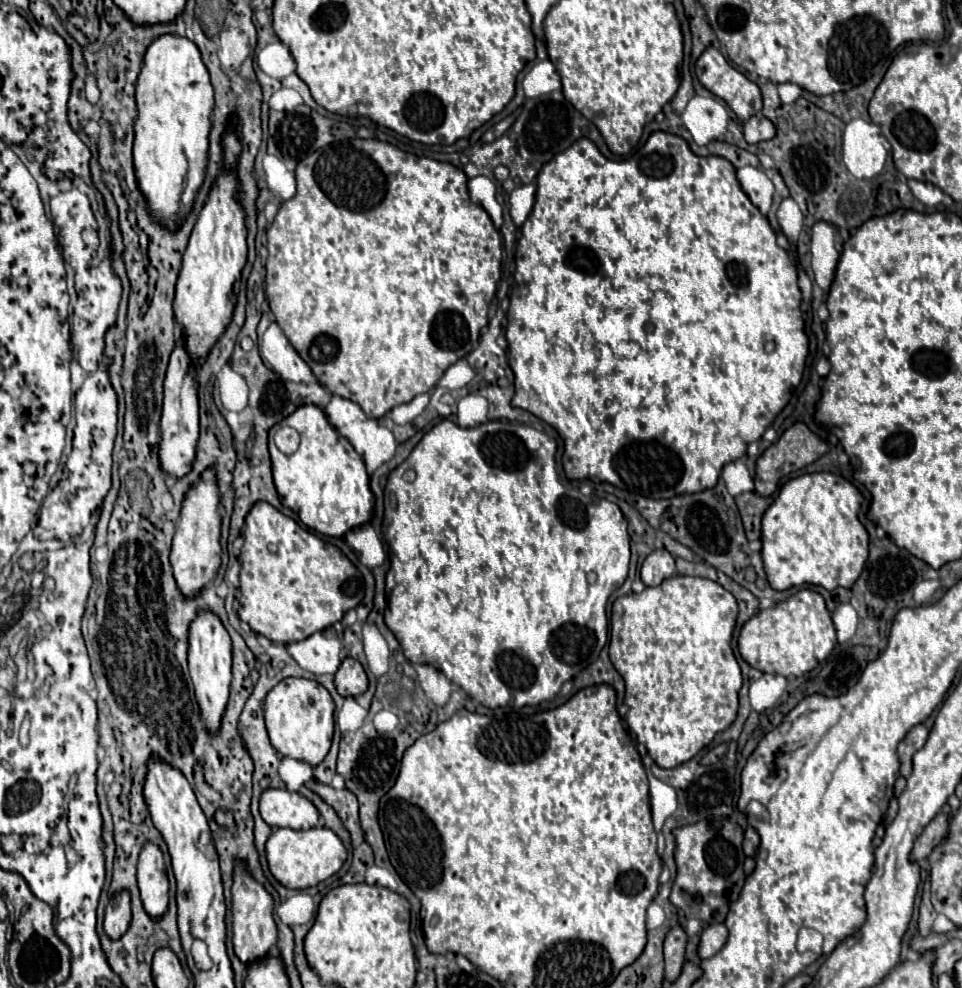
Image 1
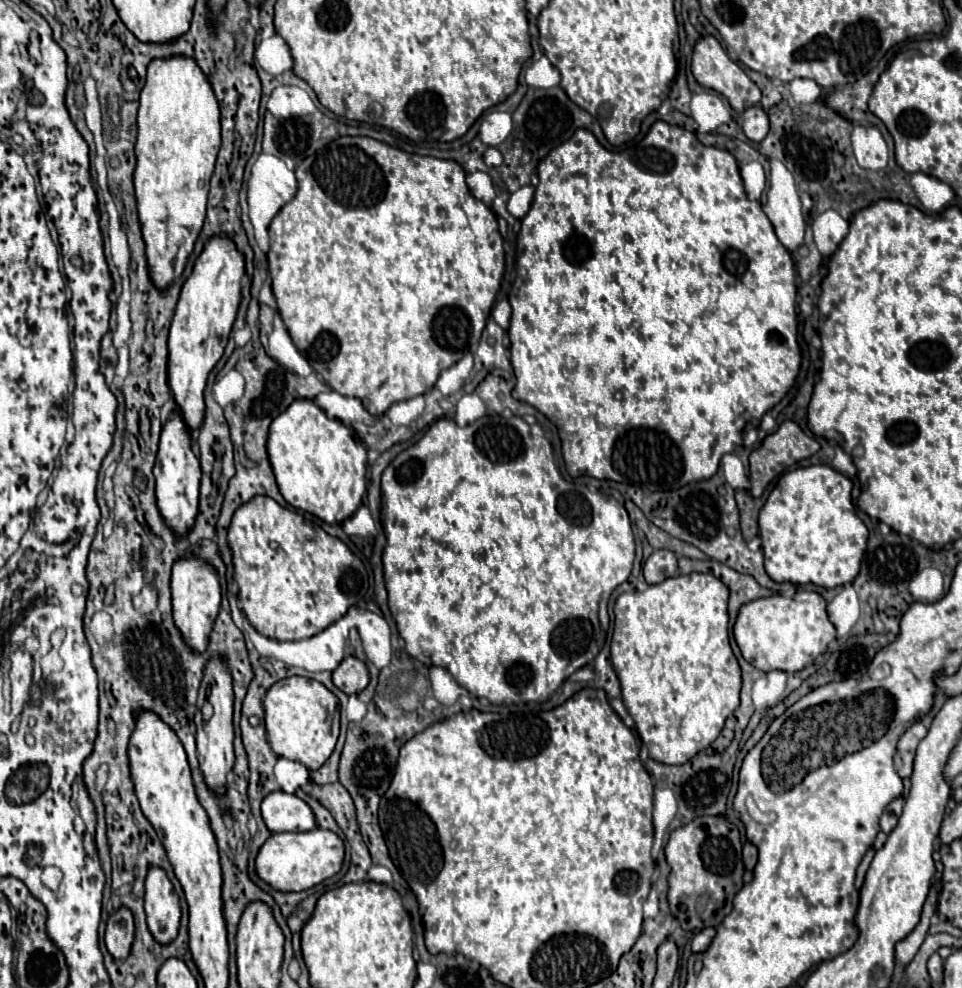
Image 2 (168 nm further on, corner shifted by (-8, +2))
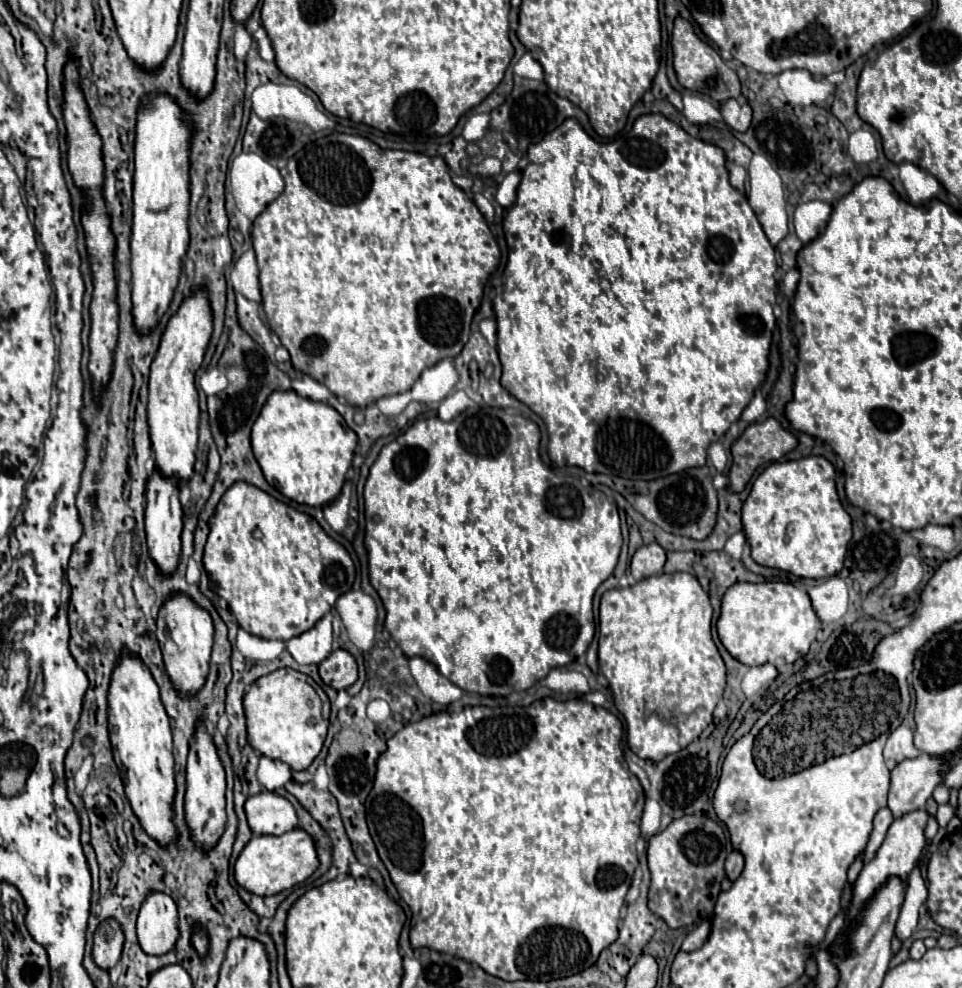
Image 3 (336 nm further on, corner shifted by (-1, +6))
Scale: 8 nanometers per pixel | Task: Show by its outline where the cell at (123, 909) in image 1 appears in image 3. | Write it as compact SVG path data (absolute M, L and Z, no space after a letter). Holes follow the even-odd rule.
M105 919L99 923L95 931L95 945L93 945L93 959L101 969L111 969L117 965L121 957L125 935L121 933L121 925L117 921Z

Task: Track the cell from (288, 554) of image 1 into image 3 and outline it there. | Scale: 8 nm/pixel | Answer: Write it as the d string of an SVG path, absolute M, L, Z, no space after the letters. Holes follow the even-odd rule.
M235 483L221 497L215 515L209 521L209 539L203 565L209 579L217 585L219 597L229 603L241 629L263 639L287 641L309 631L325 613L331 611L337 597L347 593L355 581L355 565L341 543L331 539L321 525L305 513L277 501L269 493L249 483Z

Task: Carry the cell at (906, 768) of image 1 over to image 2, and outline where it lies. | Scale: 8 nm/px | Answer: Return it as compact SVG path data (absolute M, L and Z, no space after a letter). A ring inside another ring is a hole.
M914 723L898 741L896 747L896 771L900 777L908 777L912 775L912 767L914 767L914 755L916 755L916 747L918 743L926 737L928 729L922 723Z

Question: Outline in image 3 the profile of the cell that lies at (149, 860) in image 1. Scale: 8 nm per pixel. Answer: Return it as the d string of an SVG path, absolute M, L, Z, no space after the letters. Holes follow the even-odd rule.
M149 893L137 917L137 937L145 953L163 955L179 937L177 905L165 893Z

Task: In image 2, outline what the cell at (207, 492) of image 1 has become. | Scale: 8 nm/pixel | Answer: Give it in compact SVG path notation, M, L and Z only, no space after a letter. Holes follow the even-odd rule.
M198 557L180 559L172 569L170 589L172 589L174 625L178 627L184 643L194 653L204 653L208 649L214 619L218 617L218 611L220 611L220 583L218 583L216 571Z

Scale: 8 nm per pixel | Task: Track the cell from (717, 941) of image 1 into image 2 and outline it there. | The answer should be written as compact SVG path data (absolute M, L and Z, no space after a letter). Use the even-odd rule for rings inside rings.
M712 927L710 929L702 929L692 939L692 951L704 951L704 949L708 949L708 945L710 945L710 941L712 941L714 935L716 935L716 931Z

